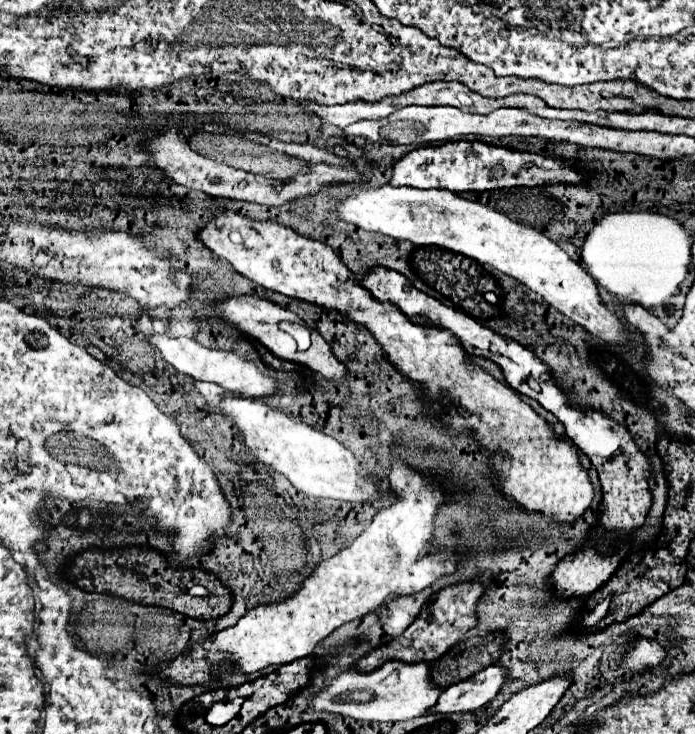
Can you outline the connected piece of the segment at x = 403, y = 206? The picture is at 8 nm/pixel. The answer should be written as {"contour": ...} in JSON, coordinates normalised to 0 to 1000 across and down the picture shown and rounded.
{"contour":[[[511,253],[511,259],[488,275],[482,292],[522,313],[548,316],[568,327],[591,327],[597,335],[629,335],[715,365],[781,403],[781,409],[859,463],[888,471],[908,469],[905,450],[888,428],[868,414],[856,381],[839,368],[839,362],[824,357],[796,327],[770,311],[747,305],[704,281],[669,272],[646,259]]]}

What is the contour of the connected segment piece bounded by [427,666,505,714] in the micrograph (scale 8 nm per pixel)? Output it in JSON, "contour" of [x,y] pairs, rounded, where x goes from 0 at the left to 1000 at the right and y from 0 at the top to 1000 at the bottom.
{"contour":[[[704,907],[675,926],[649,932],[640,937],[629,959],[614,973],[652,973],[652,970],[681,970],[709,954],[727,929],[727,913],[718,907]]]}

